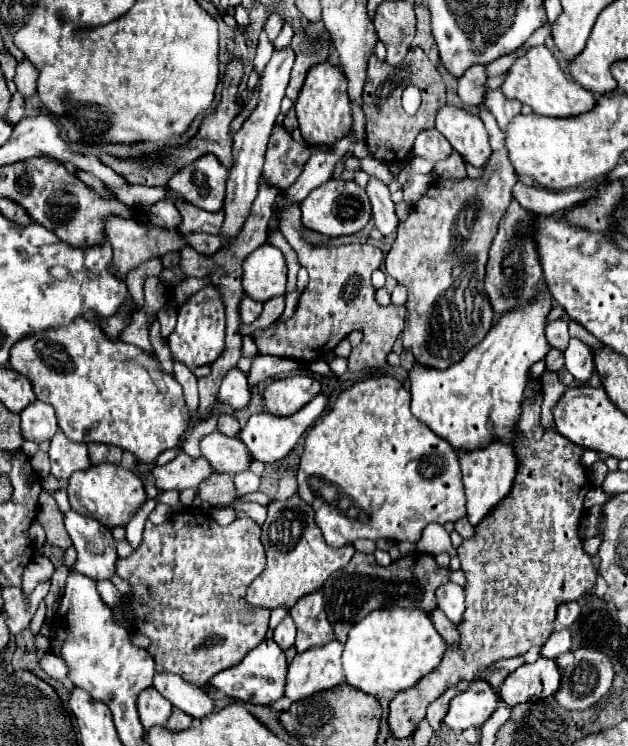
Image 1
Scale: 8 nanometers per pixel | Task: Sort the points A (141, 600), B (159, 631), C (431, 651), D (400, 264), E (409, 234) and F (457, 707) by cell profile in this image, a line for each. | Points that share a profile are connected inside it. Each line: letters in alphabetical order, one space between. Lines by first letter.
A B
C
D E
F

